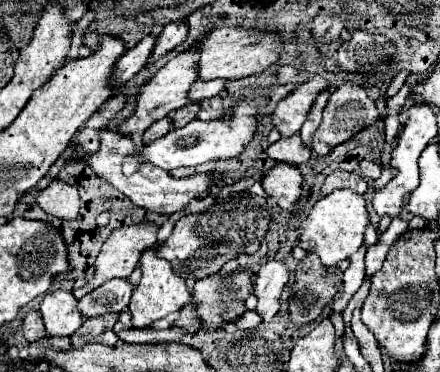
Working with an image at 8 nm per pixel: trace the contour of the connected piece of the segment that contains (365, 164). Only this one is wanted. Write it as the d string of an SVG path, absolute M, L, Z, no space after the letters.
M362 160L358 174L360 174L362 178L366 178L366 180L376 180L376 178L380 178L382 168L380 168L376 162L372 162L372 160Z

